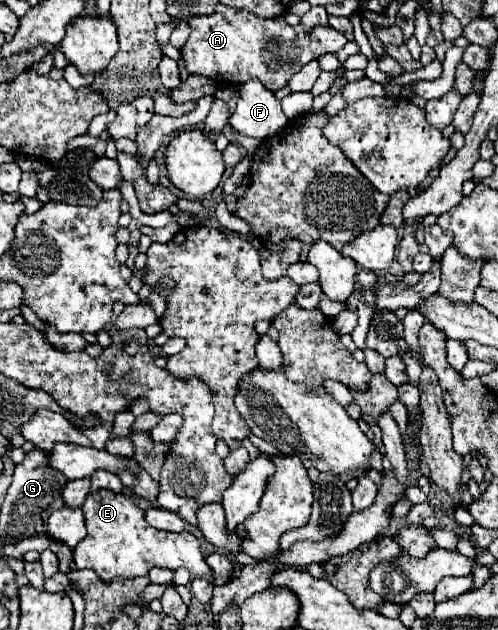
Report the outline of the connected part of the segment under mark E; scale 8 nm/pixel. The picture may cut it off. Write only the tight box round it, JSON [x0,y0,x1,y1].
[72,489,212,581]

